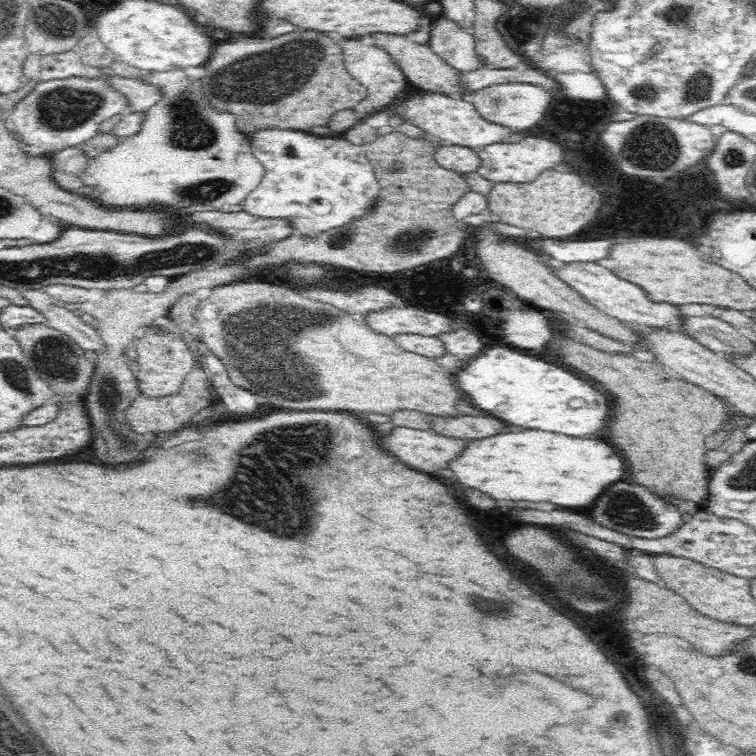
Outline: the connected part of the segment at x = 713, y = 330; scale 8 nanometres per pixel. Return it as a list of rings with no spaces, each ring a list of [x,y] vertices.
[[[680,313],[679,329],[692,337],[698,344],[712,351],[730,354],[750,354],[750,339],[738,332],[738,328],[708,315],[690,316]]]

